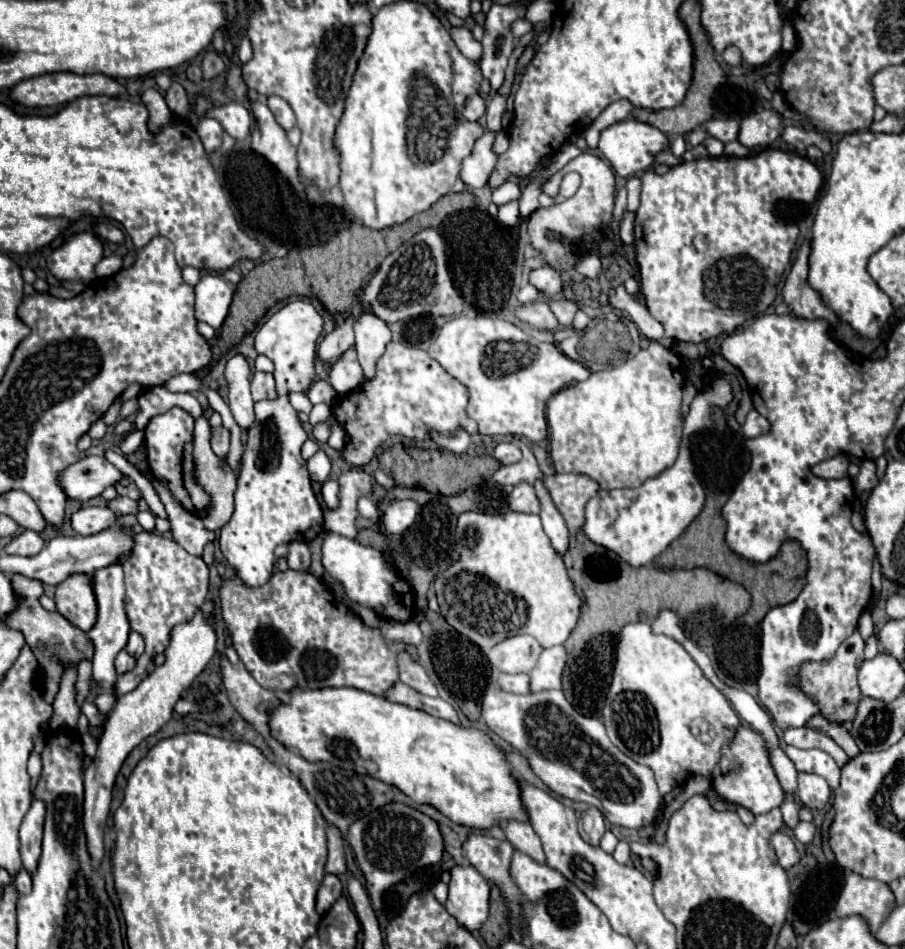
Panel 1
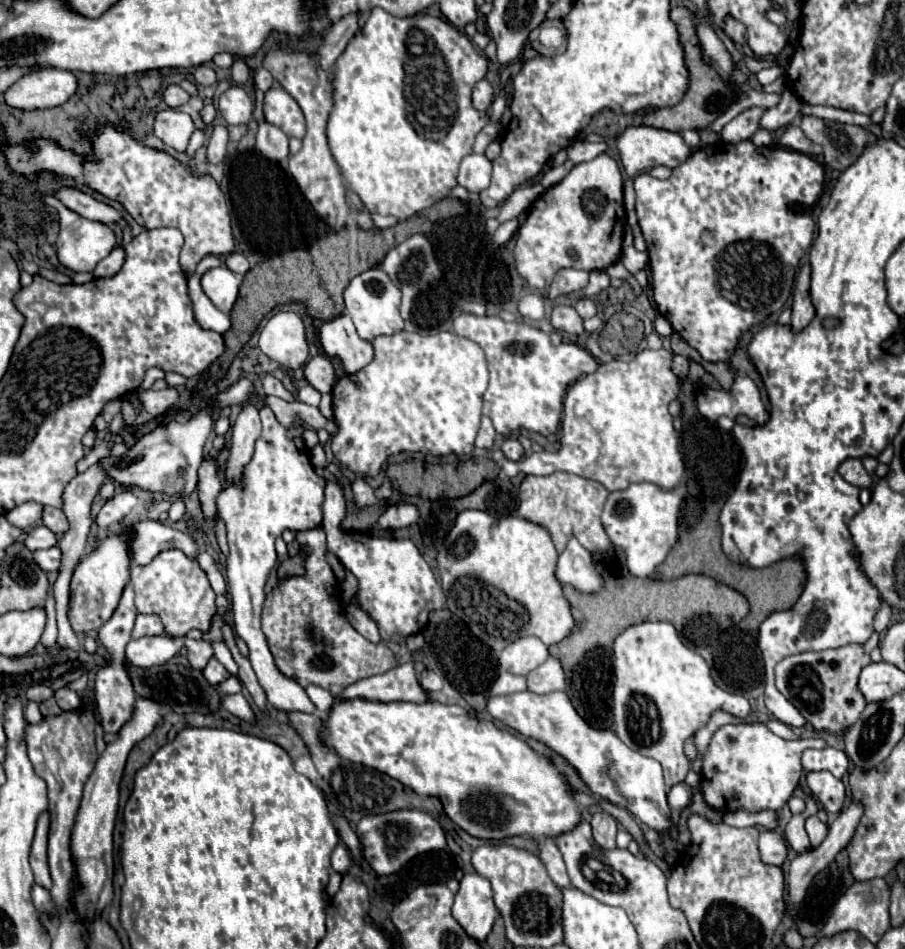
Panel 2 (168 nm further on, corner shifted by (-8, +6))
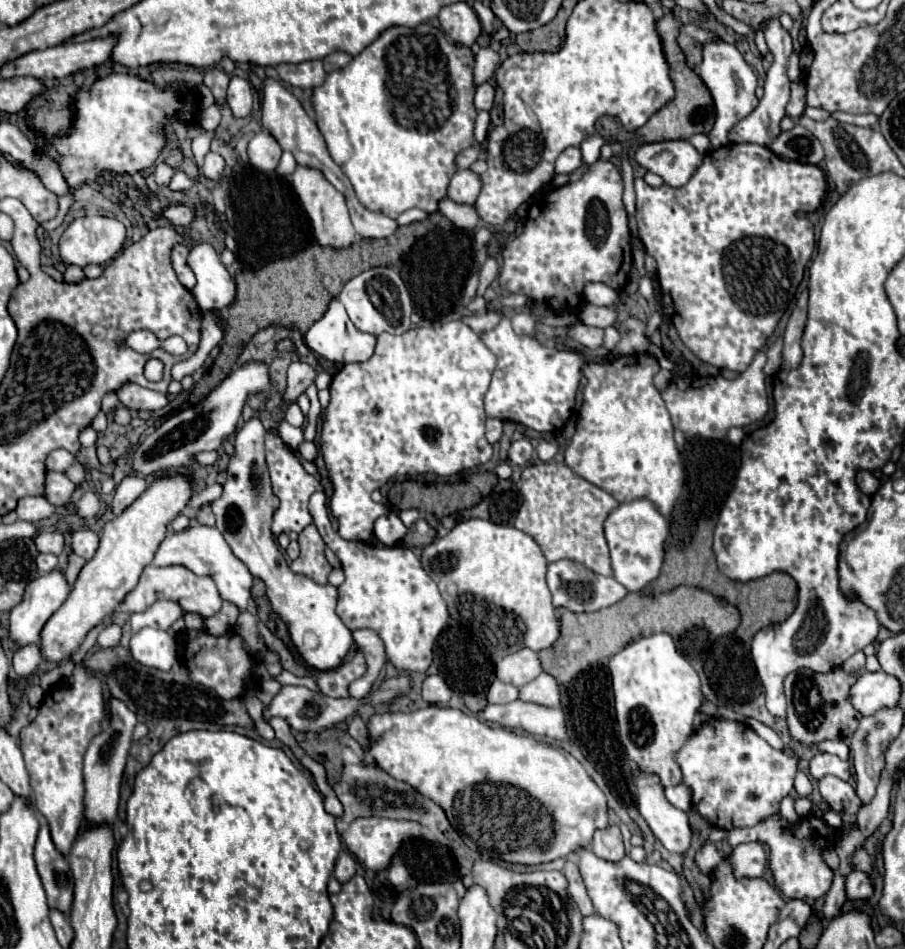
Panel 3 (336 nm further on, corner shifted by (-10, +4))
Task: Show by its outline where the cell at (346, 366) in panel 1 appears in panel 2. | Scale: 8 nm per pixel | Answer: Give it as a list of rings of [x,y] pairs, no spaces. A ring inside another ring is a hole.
[[[342,313],[336,319],[322,323],[318,329],[318,339],[324,349],[324,355],[338,357],[346,373],[350,375],[366,367],[374,357],[372,343],[358,337],[348,313]]]

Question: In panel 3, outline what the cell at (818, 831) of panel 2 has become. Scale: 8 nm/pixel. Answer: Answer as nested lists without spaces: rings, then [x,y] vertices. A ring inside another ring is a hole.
[[[786,797],[786,799],[781,802],[778,817],[780,817],[782,821],[786,821],[788,825],[794,825],[794,823],[800,821],[800,817],[798,817],[796,811],[794,811],[794,799],[792,799],[792,797]]]

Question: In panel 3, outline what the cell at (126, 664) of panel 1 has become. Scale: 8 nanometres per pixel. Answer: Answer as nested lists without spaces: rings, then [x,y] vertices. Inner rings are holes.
[[[144,627],[142,631],[132,635],[130,653],[138,663],[142,663],[146,667],[170,671],[170,667],[176,661],[174,637],[168,635],[168,631]]]

